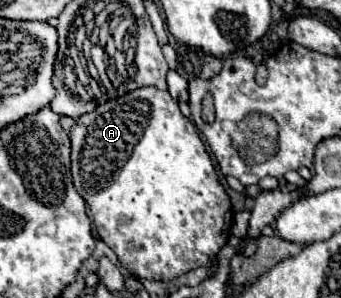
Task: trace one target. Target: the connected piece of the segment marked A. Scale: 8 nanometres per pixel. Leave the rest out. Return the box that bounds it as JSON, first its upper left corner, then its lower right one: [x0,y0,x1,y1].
[69,87,233,281]

